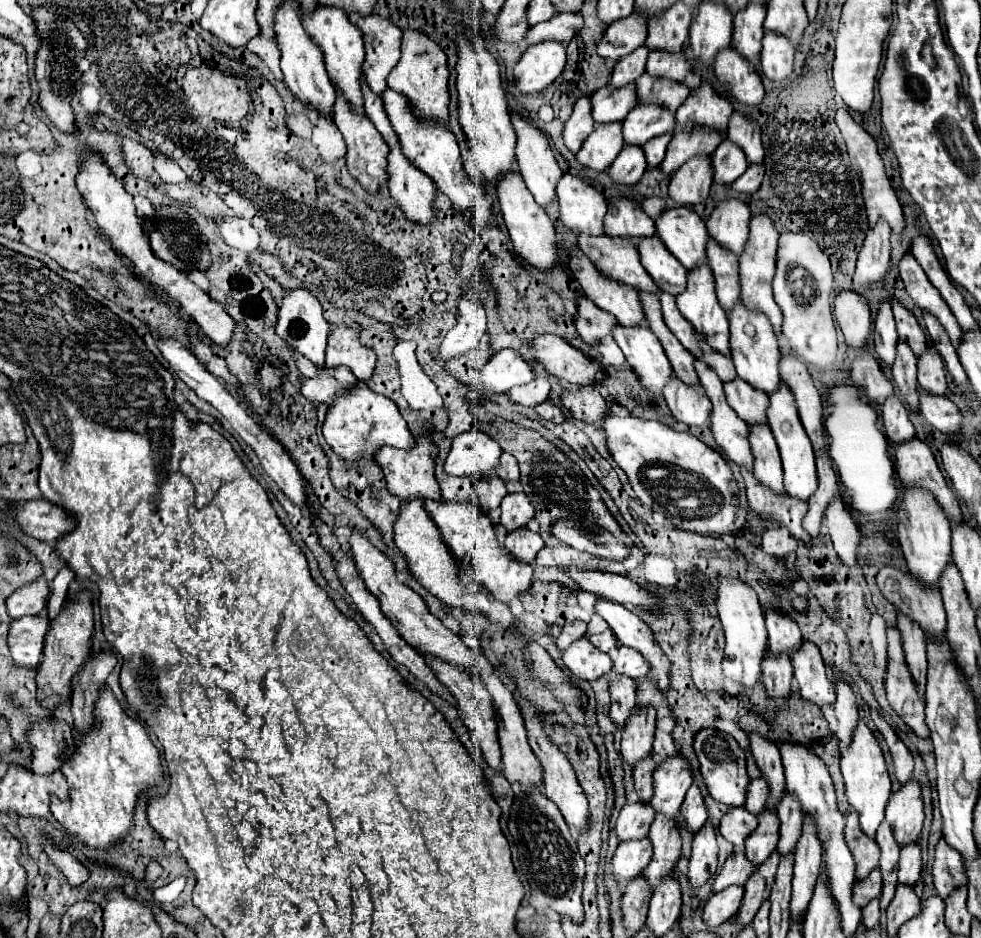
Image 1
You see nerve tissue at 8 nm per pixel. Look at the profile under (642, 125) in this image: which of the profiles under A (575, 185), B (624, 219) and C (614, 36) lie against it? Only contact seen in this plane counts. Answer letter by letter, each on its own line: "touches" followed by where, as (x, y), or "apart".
A: apart
B: apart
C: apart

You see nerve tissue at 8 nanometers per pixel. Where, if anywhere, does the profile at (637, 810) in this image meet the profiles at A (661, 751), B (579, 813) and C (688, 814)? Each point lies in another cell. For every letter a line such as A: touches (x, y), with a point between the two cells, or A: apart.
A: apart
B: apart
C: apart

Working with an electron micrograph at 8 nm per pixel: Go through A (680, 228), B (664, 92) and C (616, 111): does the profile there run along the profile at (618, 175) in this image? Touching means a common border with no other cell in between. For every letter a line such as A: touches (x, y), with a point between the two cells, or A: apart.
A: apart
B: apart
C: apart

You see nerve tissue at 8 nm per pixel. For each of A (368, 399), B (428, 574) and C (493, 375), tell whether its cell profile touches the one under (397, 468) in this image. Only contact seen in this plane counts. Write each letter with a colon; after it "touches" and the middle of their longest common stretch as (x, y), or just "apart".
A: touches (395, 448)
B: touches (412, 501)
C: apart

